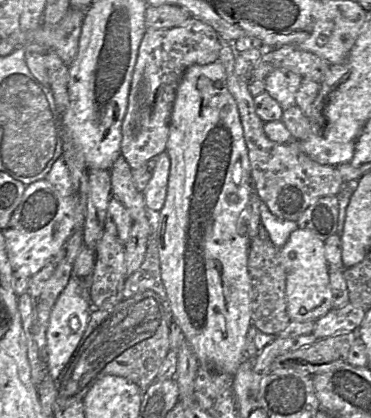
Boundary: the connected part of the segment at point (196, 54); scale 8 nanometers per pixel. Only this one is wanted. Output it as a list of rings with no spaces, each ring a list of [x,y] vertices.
[[[190,17],[184,24],[168,29],[147,29],[139,45],[128,95],[127,109],[122,121],[120,156],[131,170],[141,167],[148,160],[166,151],[169,122],[177,87],[186,69],[194,64],[205,65],[218,60],[220,36],[204,21]]]

